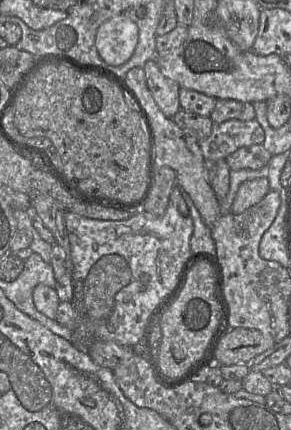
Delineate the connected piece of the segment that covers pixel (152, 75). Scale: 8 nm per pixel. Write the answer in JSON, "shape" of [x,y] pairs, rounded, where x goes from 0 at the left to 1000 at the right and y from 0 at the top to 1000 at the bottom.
{"shape":[[[533,135],[505,142],[488,160],[533,240],[574,274],[591,277],[622,253],[615,198],[557,172]]]}

